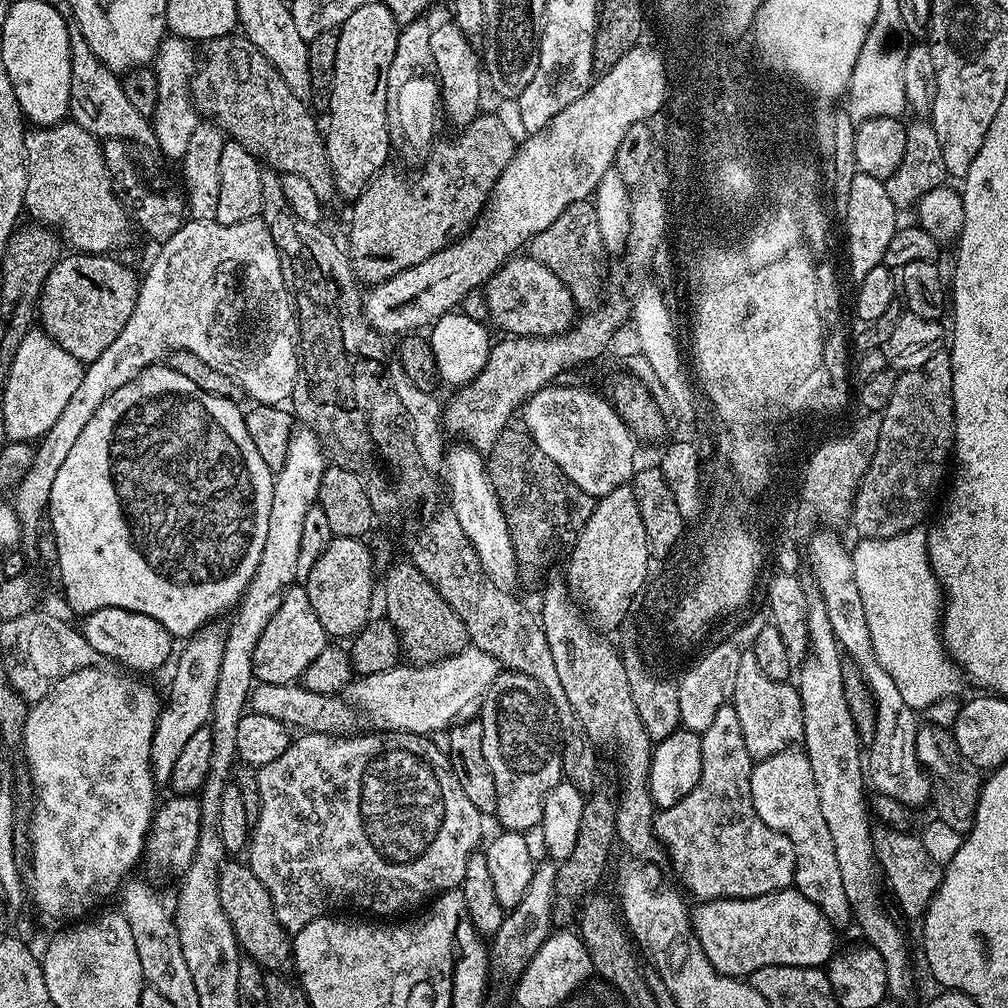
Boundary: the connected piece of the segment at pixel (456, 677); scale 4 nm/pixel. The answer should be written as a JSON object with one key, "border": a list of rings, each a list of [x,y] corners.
{"border":[[[469,646],[458,654],[448,656],[444,660],[435,660],[433,664],[417,664],[415,666],[397,666],[382,674],[370,674],[359,677],[351,685],[350,693],[356,704],[376,723],[375,727],[389,732],[419,732],[421,734],[443,733],[457,722],[473,719],[480,711],[484,695],[498,675],[496,659],[486,654],[481,648]]]}

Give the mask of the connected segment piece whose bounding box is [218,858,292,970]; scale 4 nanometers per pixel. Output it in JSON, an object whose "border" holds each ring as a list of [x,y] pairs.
{"border":[[[232,858],[220,865],[220,901],[239,947],[265,970],[284,970],[292,960],[290,933],[280,925],[278,914],[266,886],[253,874],[247,863]]]}

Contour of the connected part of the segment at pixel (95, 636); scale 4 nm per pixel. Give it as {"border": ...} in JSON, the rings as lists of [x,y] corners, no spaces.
{"border":[[[99,608],[87,613],[83,620],[82,631],[86,642],[90,642],[97,657],[104,659],[105,656],[108,659],[105,661],[115,662],[133,673],[144,674],[140,672],[152,672],[155,668],[162,667],[168,659],[173,659],[174,637],[169,625],[158,622],[146,614],[131,612],[125,608]]]}

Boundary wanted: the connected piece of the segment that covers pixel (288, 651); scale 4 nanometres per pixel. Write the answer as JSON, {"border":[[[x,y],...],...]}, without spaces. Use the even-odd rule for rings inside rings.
{"border":[[[303,586],[286,588],[275,601],[272,617],[266,622],[254,646],[252,675],[261,684],[290,684],[299,681],[306,666],[310,666],[310,662],[322,654],[328,643],[328,631],[322,622],[318,622],[318,614],[314,614],[314,606],[310,606],[310,598]]]}

